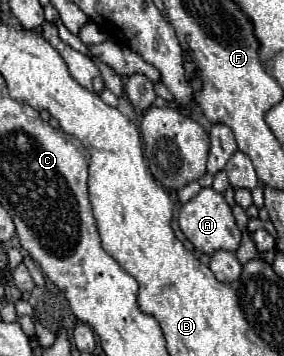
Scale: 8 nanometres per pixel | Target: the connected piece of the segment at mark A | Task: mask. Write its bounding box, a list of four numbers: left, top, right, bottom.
[177,188,241,256]

